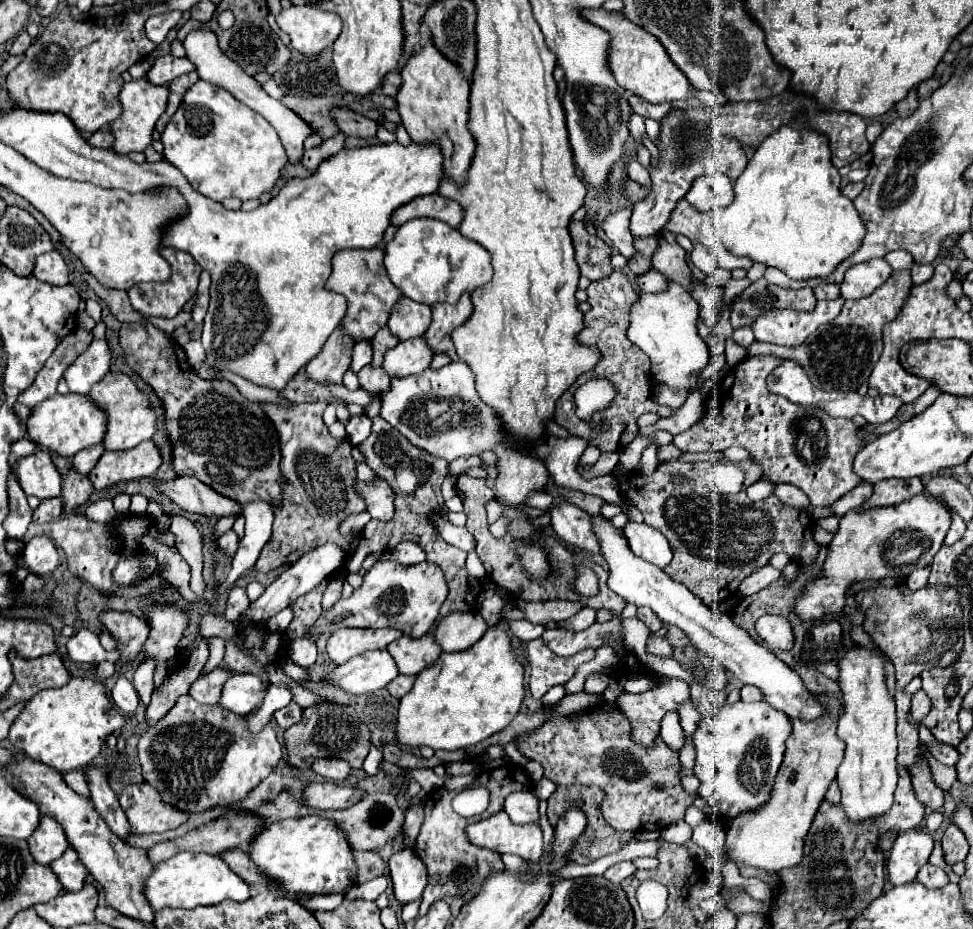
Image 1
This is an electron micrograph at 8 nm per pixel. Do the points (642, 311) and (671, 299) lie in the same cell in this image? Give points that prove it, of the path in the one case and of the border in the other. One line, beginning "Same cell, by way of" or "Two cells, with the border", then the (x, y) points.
Same cell, by way of (657, 306)

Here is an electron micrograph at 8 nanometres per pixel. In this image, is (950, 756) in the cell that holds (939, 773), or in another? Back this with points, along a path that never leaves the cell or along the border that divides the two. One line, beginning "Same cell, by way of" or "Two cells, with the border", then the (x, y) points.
Two cells, with the border (919, 741), (922, 741), (928, 747), (930, 755), (936, 761), (939, 761), (944, 766), (955, 767)

